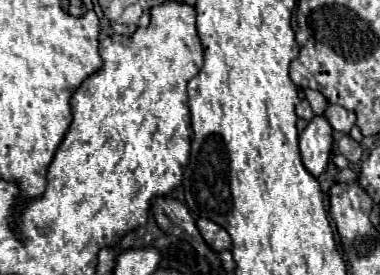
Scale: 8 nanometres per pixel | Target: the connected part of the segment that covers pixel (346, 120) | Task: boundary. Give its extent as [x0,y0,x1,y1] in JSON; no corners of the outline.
[324,104,356,134]

